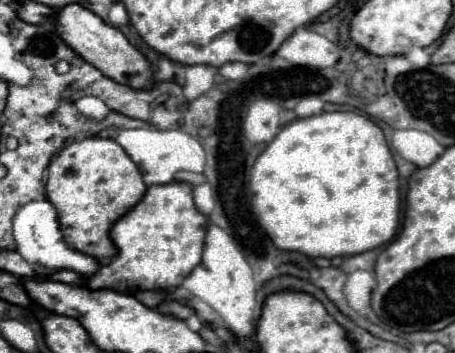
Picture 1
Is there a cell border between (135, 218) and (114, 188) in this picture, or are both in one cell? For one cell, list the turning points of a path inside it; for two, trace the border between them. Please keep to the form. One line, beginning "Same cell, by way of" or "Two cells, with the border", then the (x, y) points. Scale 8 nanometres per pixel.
Two cells, with the border (106, 262), (114, 258), (117, 253), (116, 246), (109, 234), (113, 224), (142, 200), (147, 191), (147, 186)

